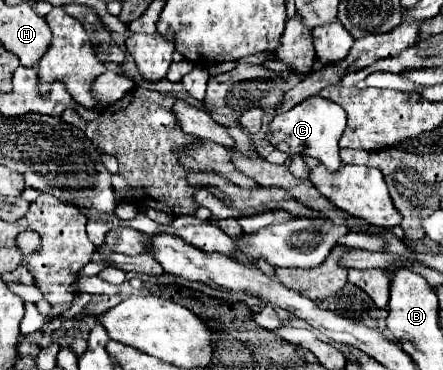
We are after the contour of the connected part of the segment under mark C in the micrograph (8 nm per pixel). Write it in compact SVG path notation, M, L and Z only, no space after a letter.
M313 95L313 97L307 97L305 101L297 103L293 109L273 117L273 121L269 125L269 141L287 155L291 155L291 153L309 155L309 157L319 159L329 171L335 171L343 165L339 159L337 143L345 131L345 121L347 121L347 115L341 105L337 105L329 99L323 99L321 95Z

